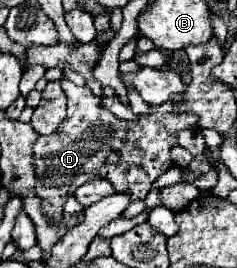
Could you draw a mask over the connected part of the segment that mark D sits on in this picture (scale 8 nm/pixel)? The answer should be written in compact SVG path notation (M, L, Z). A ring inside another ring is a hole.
M62 79L62 89L68 97L68 117L60 123L58 131L48 137L38 137L34 151L36 167L36 195L42 199L42 215L52 223L60 223L64 217L64 203L74 195L76 187L88 183L88 179L108 179L116 193L128 191L132 199L144 199L152 189L152 183L170 169L170 149L178 145L176 133L196 127L196 115L176 111L184 101L182 95L174 95L160 107L150 107L150 115L140 115L138 121L124 121L102 107L102 99L92 95L88 85L74 85Z

